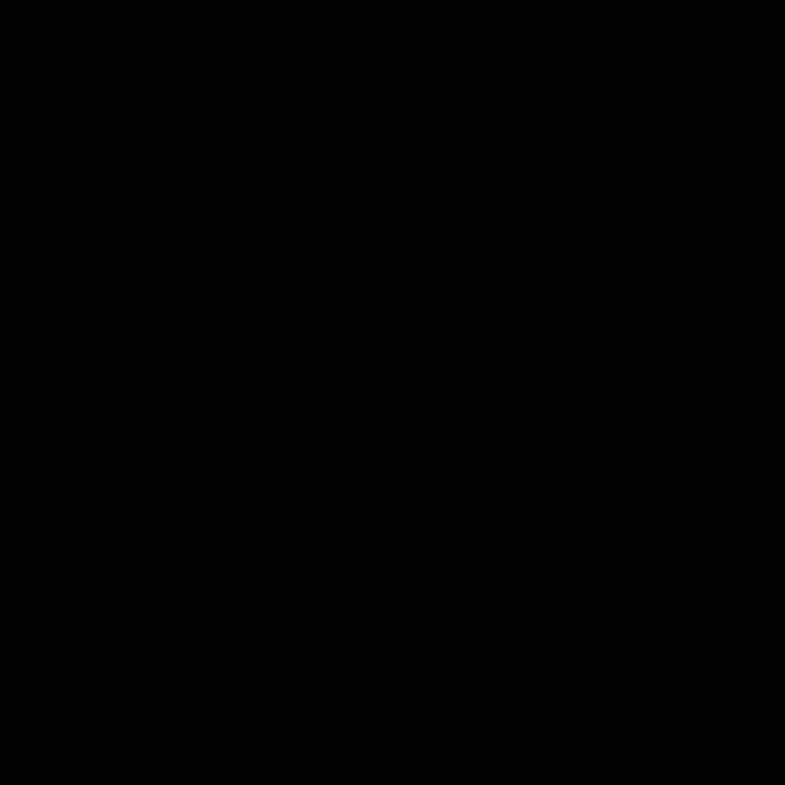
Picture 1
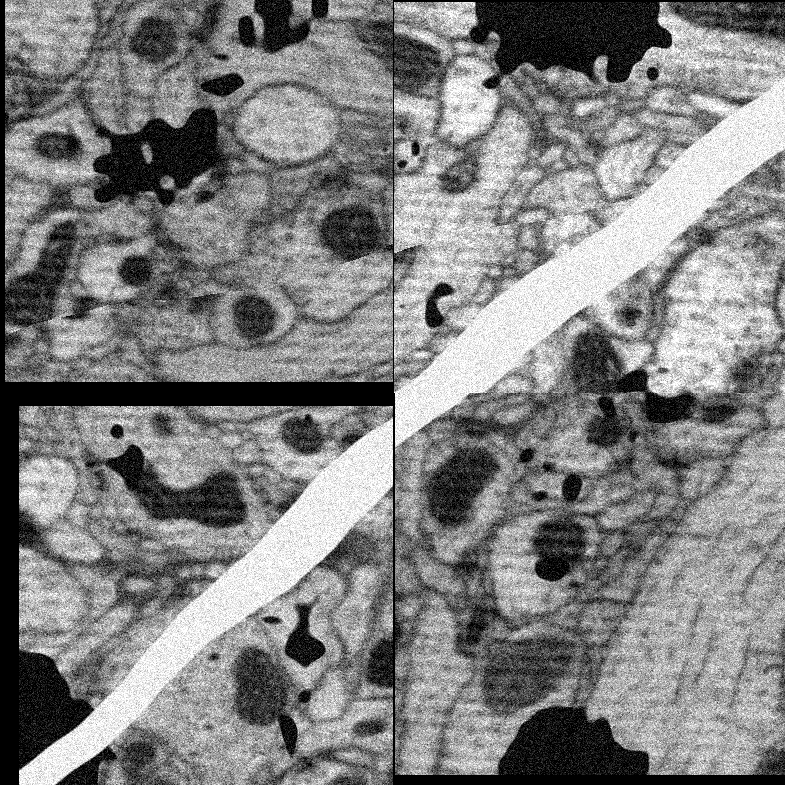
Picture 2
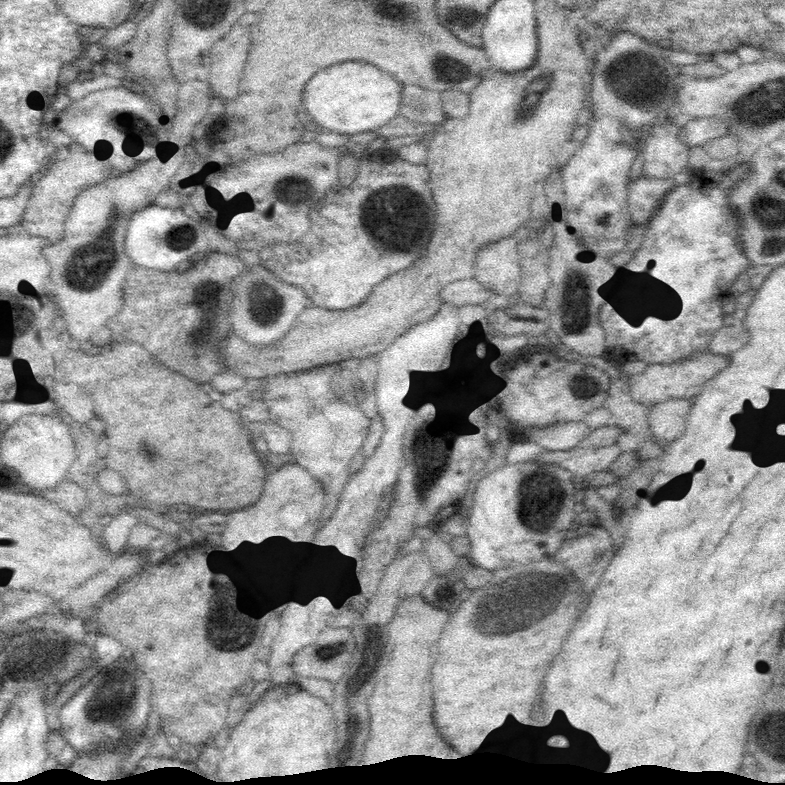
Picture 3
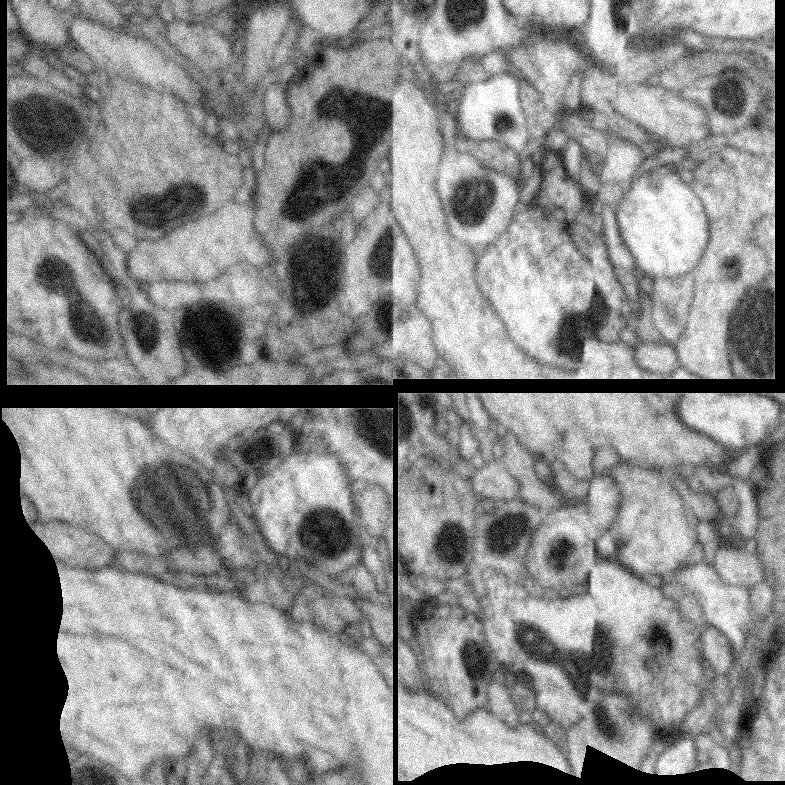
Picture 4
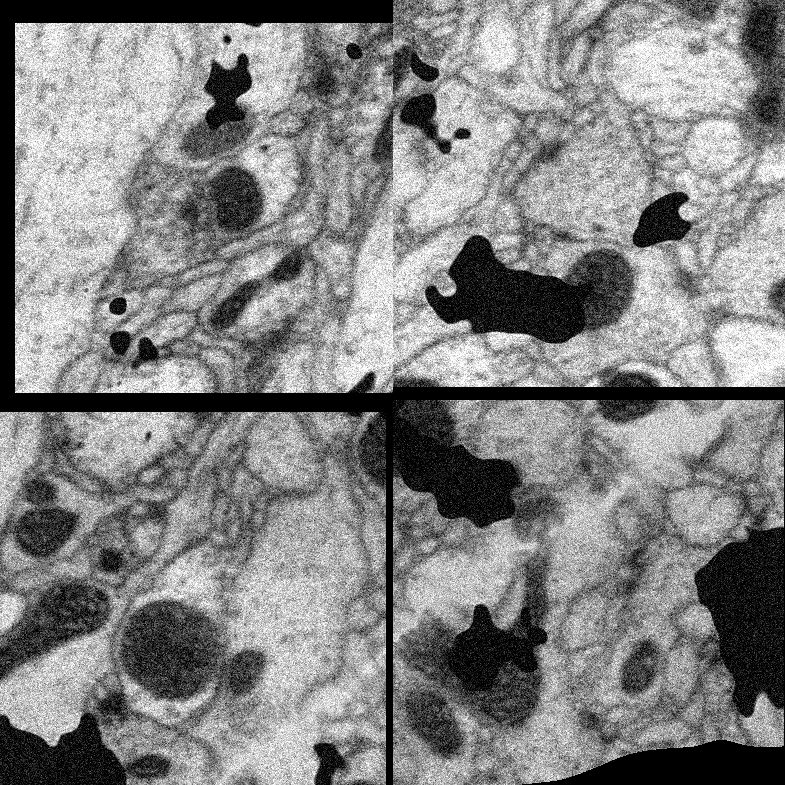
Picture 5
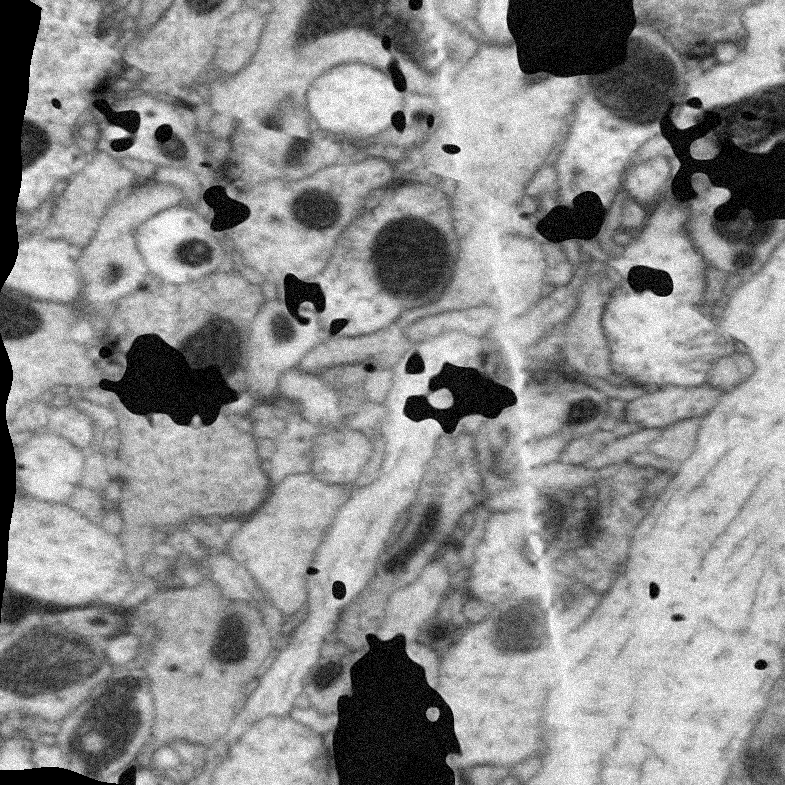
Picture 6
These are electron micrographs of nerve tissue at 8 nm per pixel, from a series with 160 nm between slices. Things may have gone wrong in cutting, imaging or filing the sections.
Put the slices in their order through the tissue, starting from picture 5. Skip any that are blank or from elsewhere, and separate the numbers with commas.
5, 6, 3, 2, 4

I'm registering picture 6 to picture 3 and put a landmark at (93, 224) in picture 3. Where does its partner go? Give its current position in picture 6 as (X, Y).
(115, 234)

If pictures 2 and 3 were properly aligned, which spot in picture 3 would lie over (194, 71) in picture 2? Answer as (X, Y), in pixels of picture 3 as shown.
(252, 51)

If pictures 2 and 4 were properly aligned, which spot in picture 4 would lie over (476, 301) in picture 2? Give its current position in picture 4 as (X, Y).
(525, 444)

